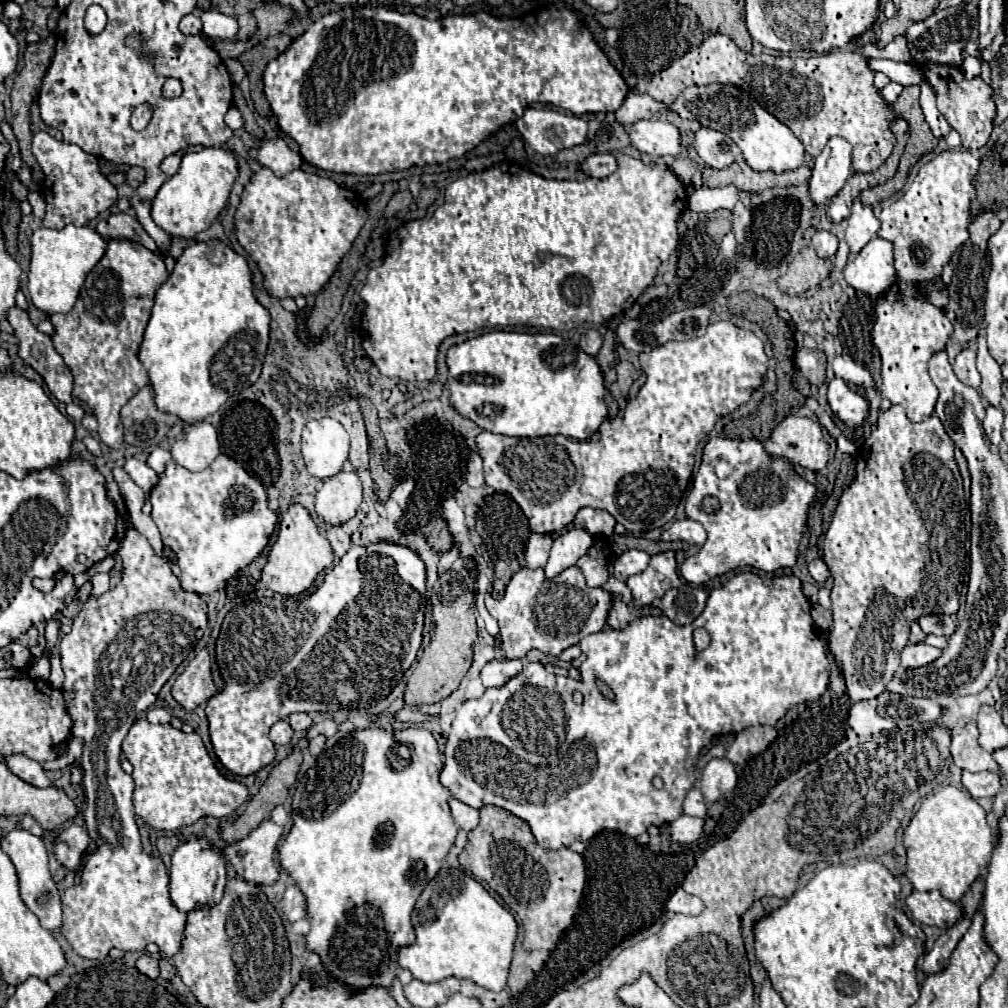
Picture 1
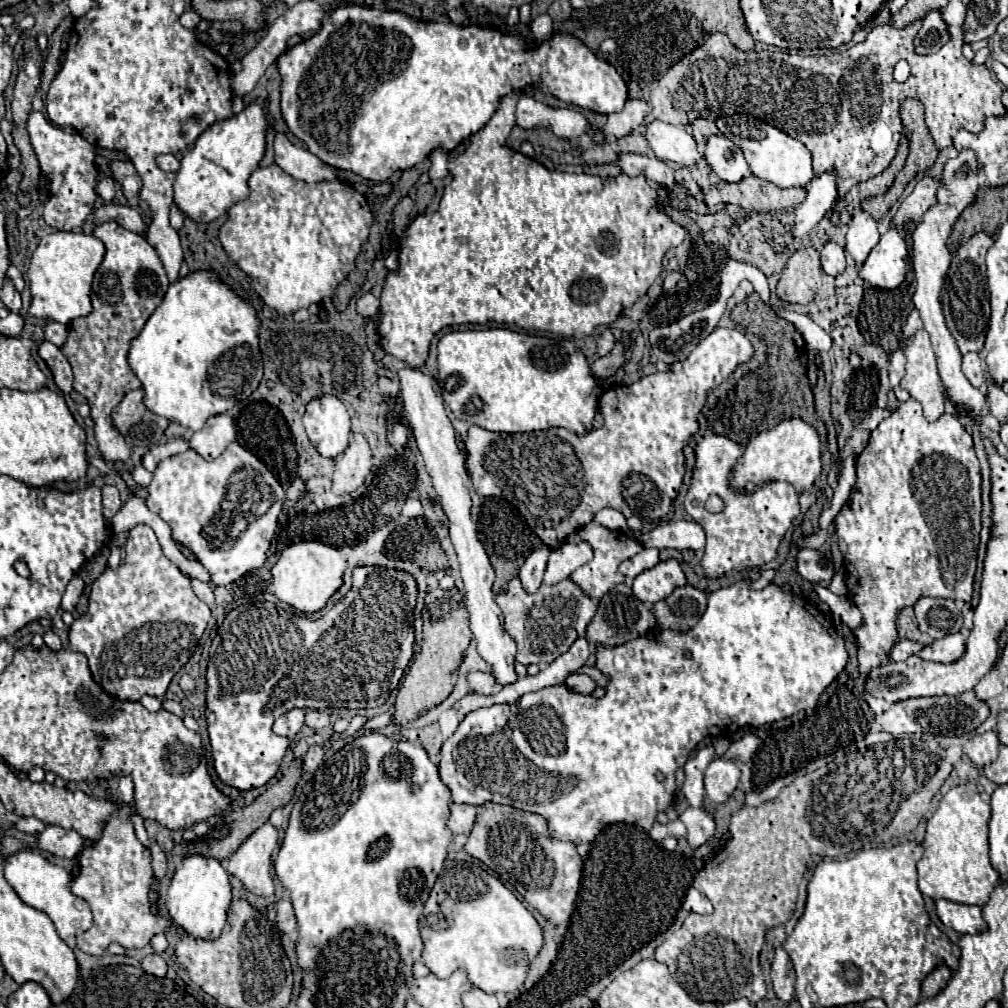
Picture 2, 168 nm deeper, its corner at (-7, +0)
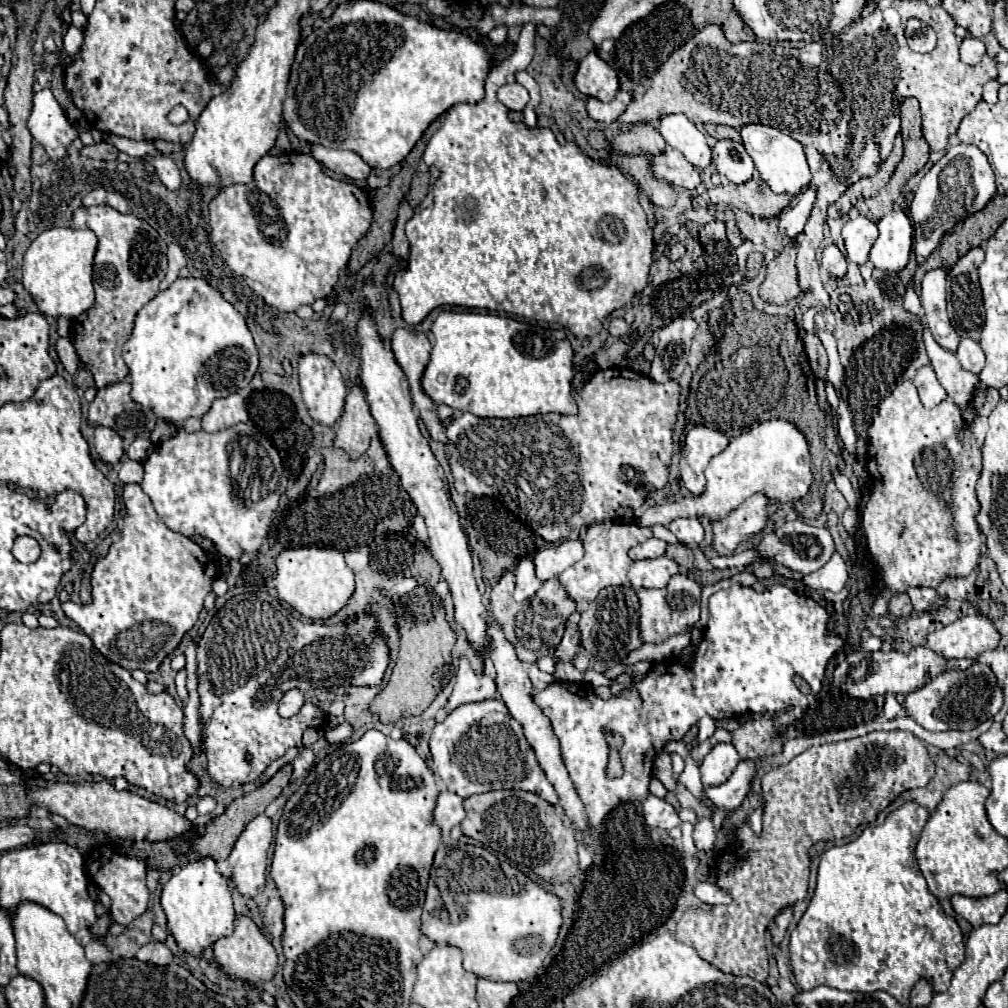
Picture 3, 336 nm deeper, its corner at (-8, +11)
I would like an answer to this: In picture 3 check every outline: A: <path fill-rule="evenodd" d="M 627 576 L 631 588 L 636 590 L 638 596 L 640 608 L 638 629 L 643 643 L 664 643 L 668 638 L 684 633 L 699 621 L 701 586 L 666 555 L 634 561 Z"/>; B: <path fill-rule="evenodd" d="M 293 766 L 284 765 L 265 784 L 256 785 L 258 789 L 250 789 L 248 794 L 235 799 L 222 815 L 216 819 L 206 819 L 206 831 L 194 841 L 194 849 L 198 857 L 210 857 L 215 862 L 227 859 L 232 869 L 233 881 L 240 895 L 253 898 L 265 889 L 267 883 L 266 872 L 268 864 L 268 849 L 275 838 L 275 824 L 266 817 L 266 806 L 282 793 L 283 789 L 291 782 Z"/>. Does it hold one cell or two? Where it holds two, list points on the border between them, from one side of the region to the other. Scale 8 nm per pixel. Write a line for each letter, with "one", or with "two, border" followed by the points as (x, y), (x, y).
A: two, border (681, 571), (674, 574), (662, 587), (641, 587), (636, 590)
B: two, border (262, 814), (258, 814), (239, 833), (227, 858)

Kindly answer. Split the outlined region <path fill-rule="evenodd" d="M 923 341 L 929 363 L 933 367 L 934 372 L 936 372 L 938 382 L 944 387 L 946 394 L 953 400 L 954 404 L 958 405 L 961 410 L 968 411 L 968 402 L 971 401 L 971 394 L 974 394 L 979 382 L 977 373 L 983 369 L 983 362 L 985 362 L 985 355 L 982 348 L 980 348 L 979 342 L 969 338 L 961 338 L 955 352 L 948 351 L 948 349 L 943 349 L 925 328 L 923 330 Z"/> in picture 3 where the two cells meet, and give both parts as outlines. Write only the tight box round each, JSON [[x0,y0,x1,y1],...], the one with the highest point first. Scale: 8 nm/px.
[[923,328,979,411],[954,338,985,374]]

